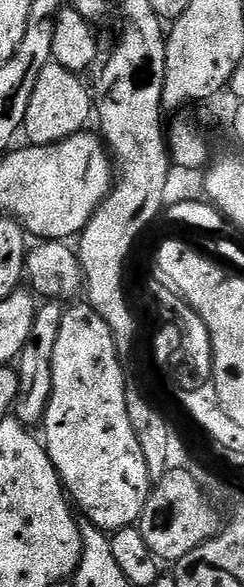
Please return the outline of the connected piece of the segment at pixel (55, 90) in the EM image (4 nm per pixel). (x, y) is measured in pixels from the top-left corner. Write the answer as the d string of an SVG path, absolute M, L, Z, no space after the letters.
M50 62L45 69L41 69L41 77L37 77L37 86L33 89L33 97L29 100L29 113L25 113L23 131L28 135L30 142L35 145L44 143L60 143L71 135L77 135L88 126L87 122L93 119L93 95L87 92L87 87L82 83L76 72L65 69L57 62Z

